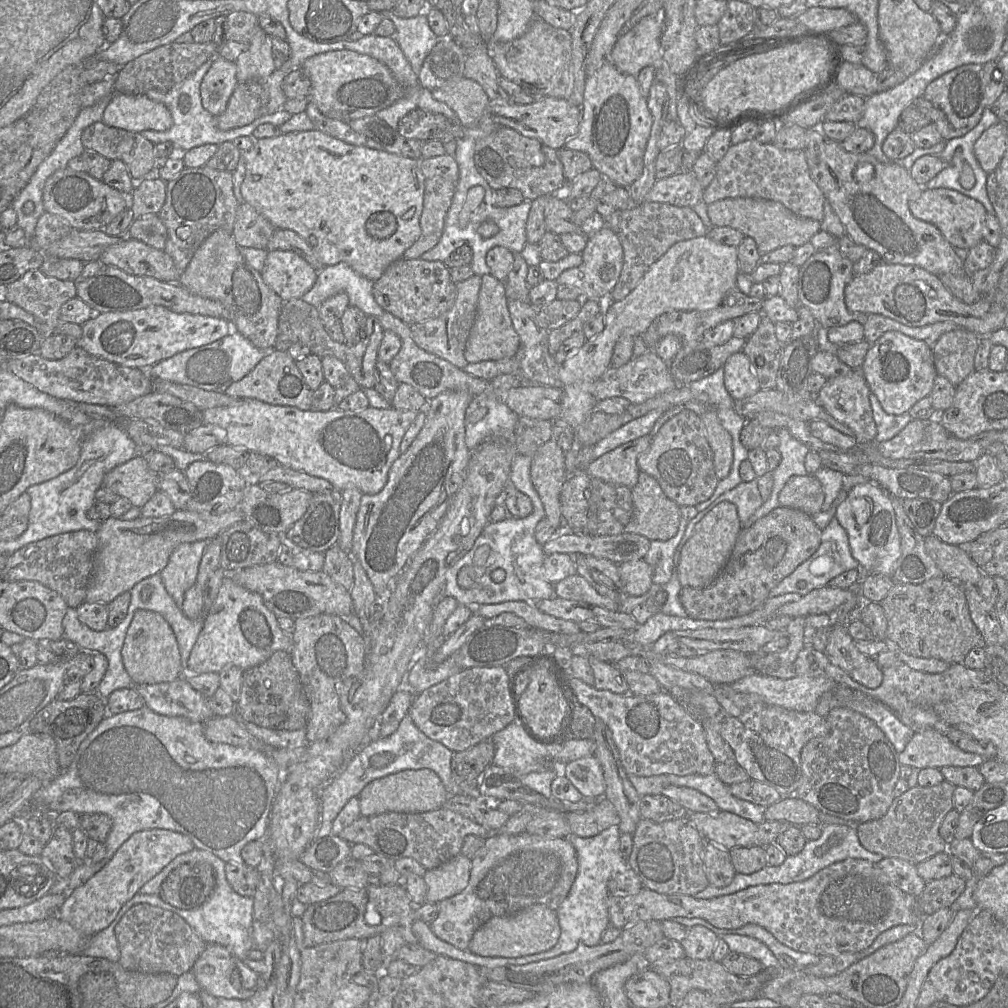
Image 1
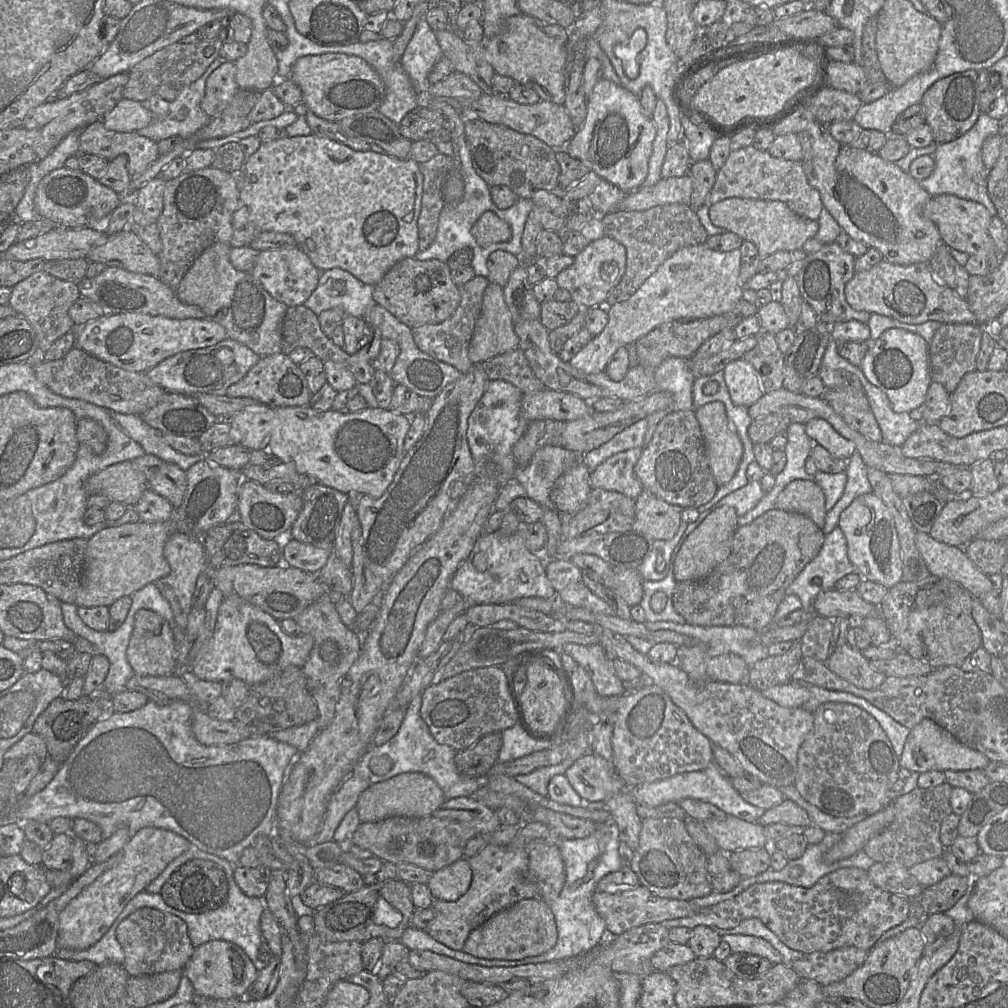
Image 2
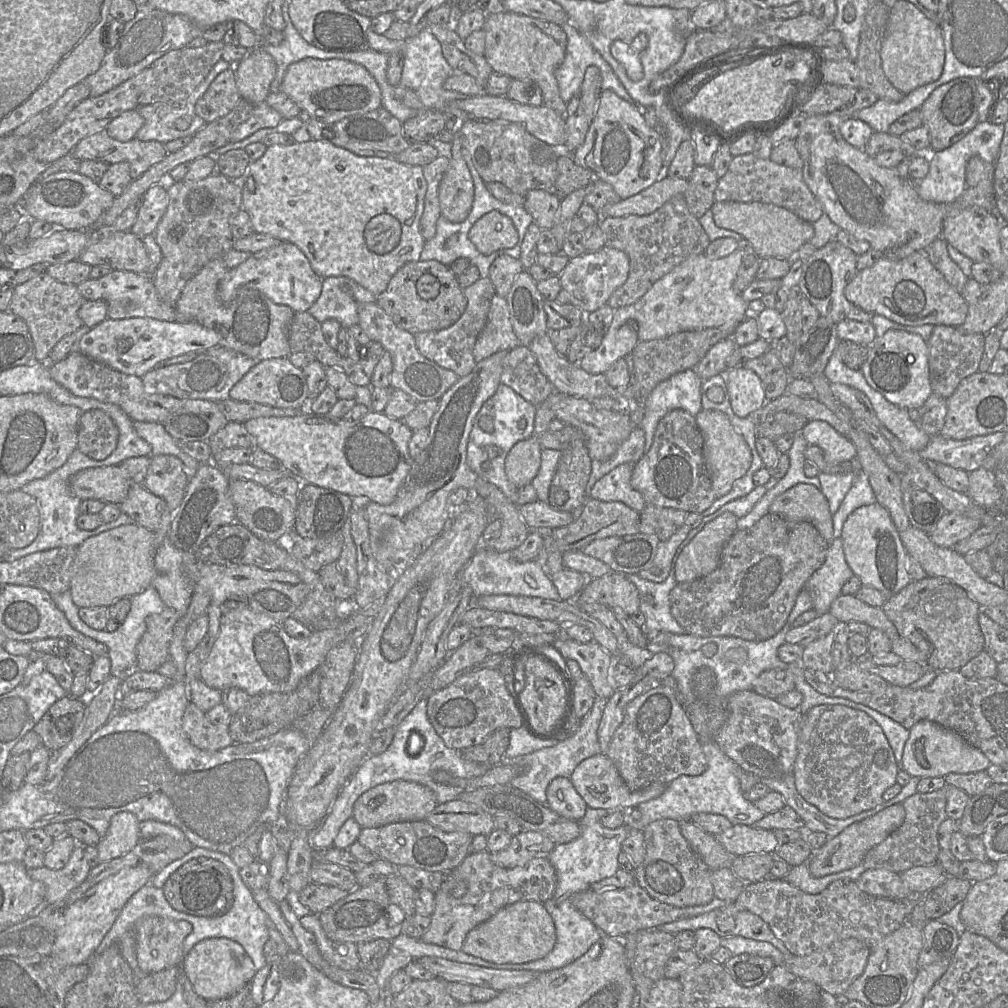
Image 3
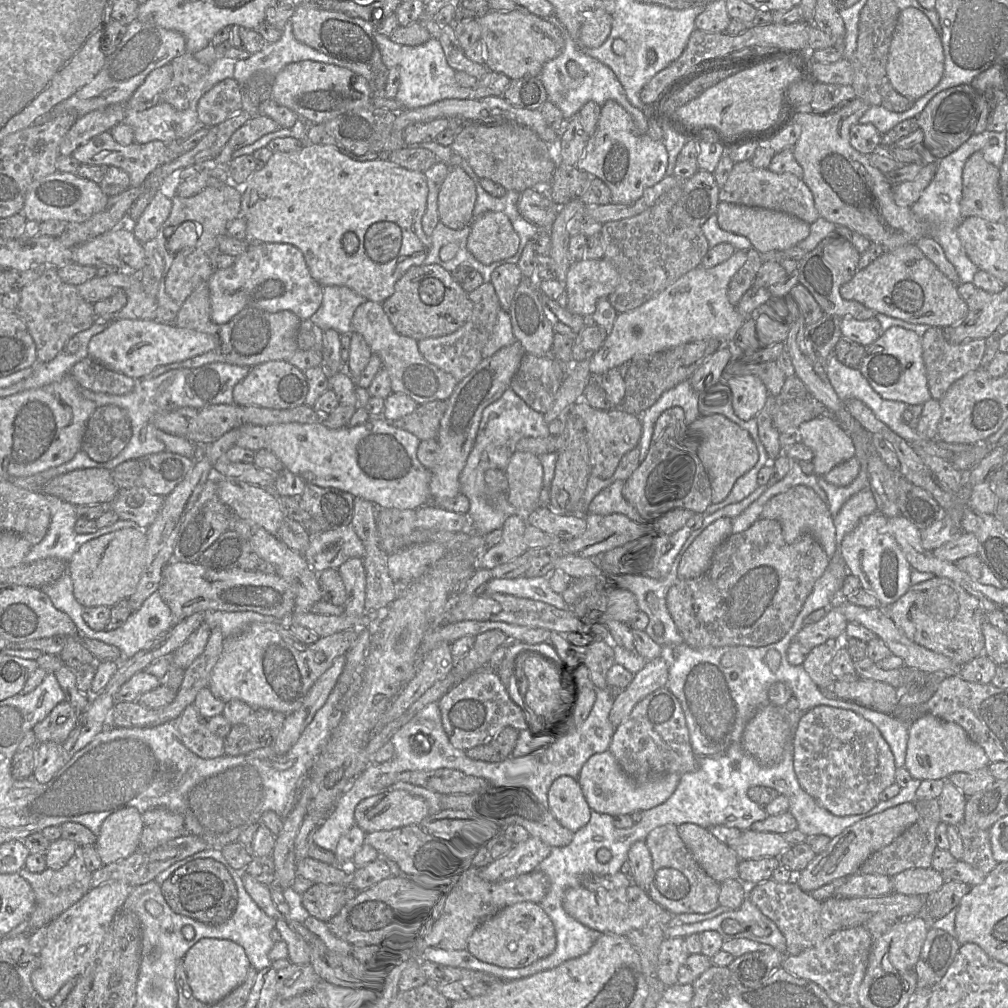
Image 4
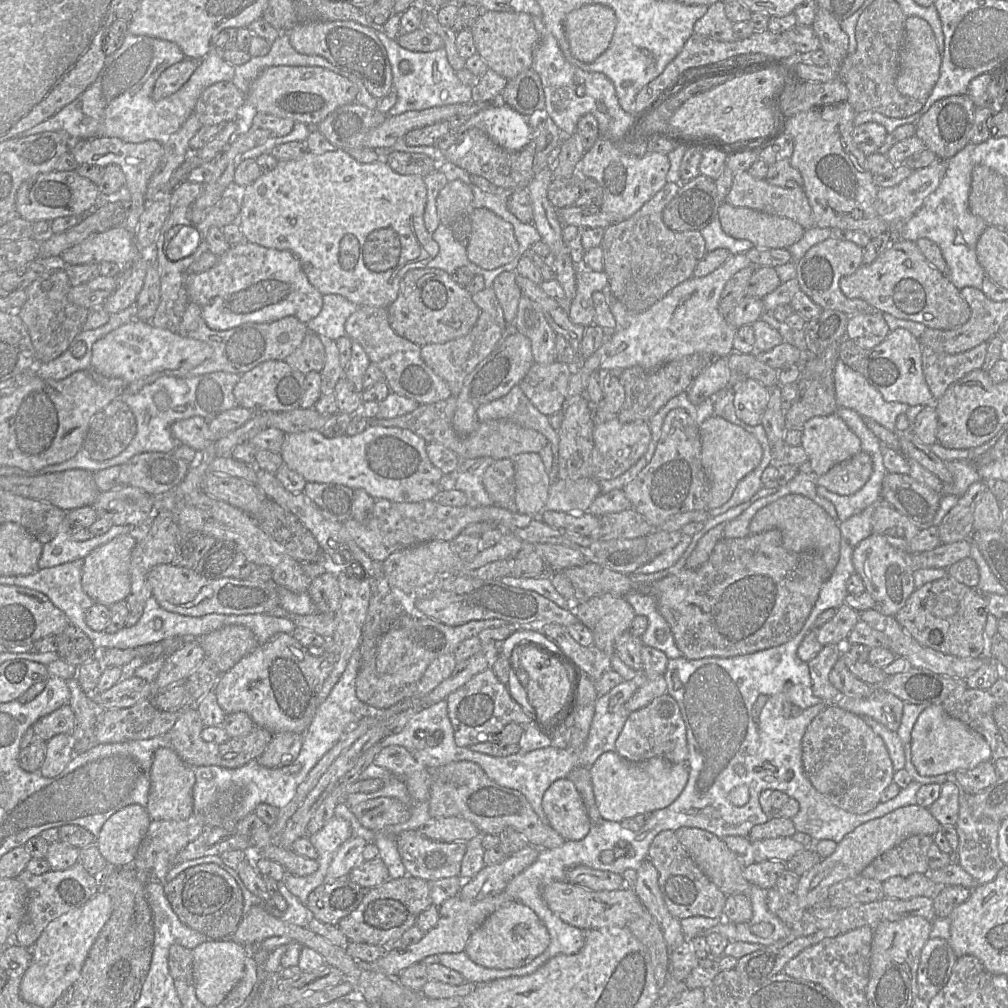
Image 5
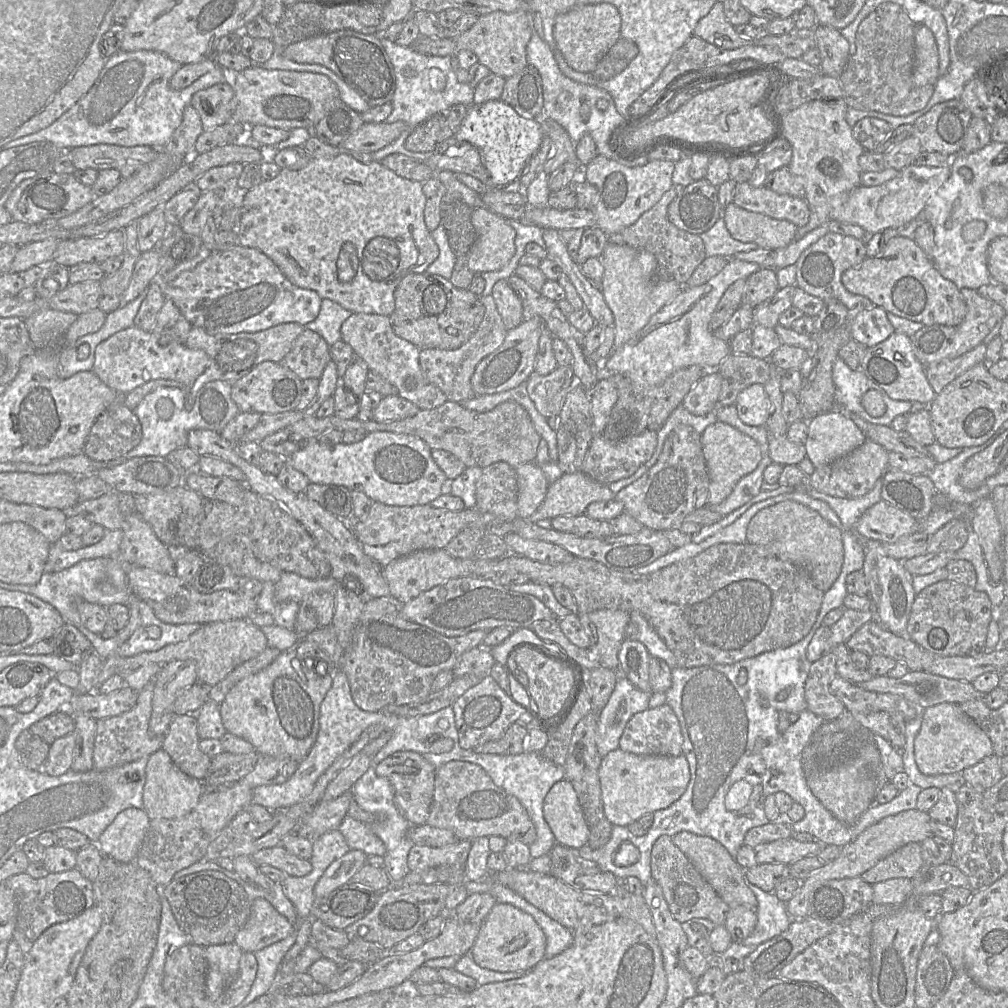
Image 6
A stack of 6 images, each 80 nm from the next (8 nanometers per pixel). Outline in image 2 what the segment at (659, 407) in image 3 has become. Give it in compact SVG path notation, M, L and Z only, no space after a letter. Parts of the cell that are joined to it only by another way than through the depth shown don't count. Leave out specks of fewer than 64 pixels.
M668 357L655 371L656 390L672 394L673 404L647 417L648 429L644 438L643 448L652 440L659 422L669 413L680 410L694 410L693 383L695 376L689 369L685 358Z

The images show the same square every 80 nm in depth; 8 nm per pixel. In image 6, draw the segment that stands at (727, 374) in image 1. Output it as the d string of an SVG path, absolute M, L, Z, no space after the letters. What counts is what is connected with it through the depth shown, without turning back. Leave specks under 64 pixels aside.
M752 384L742 390L735 403L740 420L749 426L765 426L770 414L770 399L764 385Z

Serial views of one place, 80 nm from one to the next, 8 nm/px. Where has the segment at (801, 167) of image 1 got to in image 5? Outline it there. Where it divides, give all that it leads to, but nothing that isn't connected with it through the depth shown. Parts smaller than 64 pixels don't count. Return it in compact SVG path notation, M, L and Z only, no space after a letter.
M748 171L733 173L733 183L724 202L737 207L751 208L771 215L789 218L805 230L815 226L813 212L802 186L780 187L769 184L766 179L756 179Z

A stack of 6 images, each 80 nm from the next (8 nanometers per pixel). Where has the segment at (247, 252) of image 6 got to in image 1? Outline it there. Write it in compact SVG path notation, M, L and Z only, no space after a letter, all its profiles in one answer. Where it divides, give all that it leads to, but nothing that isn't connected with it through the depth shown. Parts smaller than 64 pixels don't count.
M272 250L267 253L261 275L284 302L308 292L317 280L318 271L293 251Z

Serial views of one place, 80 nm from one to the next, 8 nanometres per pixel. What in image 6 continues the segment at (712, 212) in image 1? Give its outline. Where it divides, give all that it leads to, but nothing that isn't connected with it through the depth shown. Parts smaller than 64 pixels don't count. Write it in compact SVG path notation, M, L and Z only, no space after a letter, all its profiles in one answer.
M733 202L722 212L722 218L732 238L743 243L755 243L759 248L780 251L786 248L797 234L798 227L787 220L778 220L767 215L751 212Z

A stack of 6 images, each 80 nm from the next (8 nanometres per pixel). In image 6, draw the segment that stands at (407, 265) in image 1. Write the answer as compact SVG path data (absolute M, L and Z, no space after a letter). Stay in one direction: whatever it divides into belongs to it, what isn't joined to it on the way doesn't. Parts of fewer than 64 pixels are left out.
M423 273L409 274L402 279L394 292L395 309L389 316L394 333L403 338L420 350L443 349L454 350L466 343L478 329L485 313L485 308L480 296L470 292L468 289L455 287L449 279L440 275Z

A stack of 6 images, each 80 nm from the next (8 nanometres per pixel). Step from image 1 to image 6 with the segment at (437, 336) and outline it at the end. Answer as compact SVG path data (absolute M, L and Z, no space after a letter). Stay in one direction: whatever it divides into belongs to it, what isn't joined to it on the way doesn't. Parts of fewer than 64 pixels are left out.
M492 294L480 296L485 308L484 317L470 339L454 350L422 349L420 351L420 367L426 379L437 386L447 397L447 400L463 403L472 399L475 394L471 385L471 378L478 363L499 348L505 340L507 329L497 310Z

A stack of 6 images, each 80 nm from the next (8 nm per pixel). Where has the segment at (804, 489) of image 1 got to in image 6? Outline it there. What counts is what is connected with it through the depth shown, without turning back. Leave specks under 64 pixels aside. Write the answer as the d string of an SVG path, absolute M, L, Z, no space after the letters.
M782 501L757 512L747 526L746 540L764 546L780 560L803 568L822 592L830 589L841 572L844 558L842 530L795 501Z

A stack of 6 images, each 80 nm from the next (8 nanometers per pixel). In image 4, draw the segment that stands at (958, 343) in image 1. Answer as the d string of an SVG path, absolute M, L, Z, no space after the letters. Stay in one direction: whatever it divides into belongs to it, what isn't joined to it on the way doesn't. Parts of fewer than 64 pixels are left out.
M930 327L922 336L923 362L928 390L935 400L940 400L954 382L980 368L986 348L986 339L952 344L944 338L942 329Z

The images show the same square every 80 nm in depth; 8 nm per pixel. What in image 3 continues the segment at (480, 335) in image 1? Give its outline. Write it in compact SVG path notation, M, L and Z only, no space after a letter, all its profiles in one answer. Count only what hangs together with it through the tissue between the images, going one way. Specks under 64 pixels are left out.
M495 294L491 300L488 319L479 334L473 356L476 363L500 351L508 351L519 345L510 320L506 299Z

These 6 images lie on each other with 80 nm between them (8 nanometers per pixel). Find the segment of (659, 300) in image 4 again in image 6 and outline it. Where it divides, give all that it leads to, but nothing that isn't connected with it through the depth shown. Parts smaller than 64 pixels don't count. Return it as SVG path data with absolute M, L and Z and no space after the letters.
M729 258L726 266L706 283L683 287L628 343L614 350L602 362L603 368L625 374L643 387L660 385L677 370L692 365L717 369L731 355L731 349L730 342L718 338L709 330L711 317L728 287L739 279L747 279L759 269L756 263Z

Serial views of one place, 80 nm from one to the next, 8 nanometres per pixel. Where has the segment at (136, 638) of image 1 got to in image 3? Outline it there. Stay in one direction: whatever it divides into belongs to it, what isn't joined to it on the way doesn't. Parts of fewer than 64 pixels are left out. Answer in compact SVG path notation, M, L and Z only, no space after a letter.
M170 607L146 618L146 630L136 646L136 669L156 672L169 659L169 647L178 619L178 613Z

